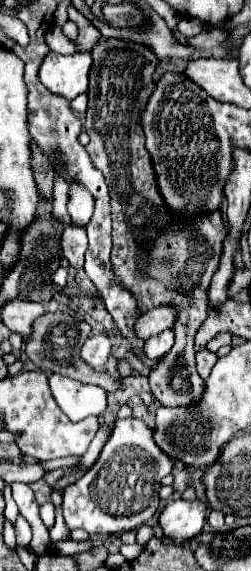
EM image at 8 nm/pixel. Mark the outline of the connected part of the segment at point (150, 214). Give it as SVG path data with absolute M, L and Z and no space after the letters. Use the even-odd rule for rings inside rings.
M107 41L103 45L93 47L93 65L89 73L89 107L87 107L87 117L85 117L85 131L91 137L89 145L85 147L91 163L103 173L107 185L109 185L109 195L111 195L111 219L113 219L113 269L115 277L135 295L137 307L141 313L153 309L155 305L163 303L175 303L179 309L179 319L175 321L175 345L173 349L163 357L163 361L151 369L149 373L149 385L151 393L155 399L165 405L165 407L179 407L179 405L191 405L195 399L201 399L205 381L199 377L195 369L195 349L193 349L193 337L199 329L199 325L207 317L207 287L213 277L213 273L219 267L219 257L221 257L221 243L225 239L225 221L219 211L201 217L191 225L191 221L179 221L171 217L167 207L163 205L163 199L159 191L155 189L155 173L151 169L151 157L145 149L145 137L139 125L139 115L143 105L147 103L147 97L151 95L153 89L153 71L157 65L155 53L141 43L125 43L125 41ZM163 257L171 257L171 269L161 267L159 261Z

